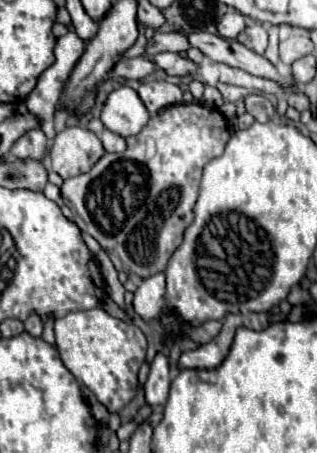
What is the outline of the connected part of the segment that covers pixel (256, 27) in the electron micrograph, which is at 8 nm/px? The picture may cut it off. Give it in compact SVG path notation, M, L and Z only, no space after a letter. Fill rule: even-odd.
M253 23L249 27L245 27L239 35L237 35L237 41L243 43L247 49L263 55L265 47L267 47L267 31L261 23Z

